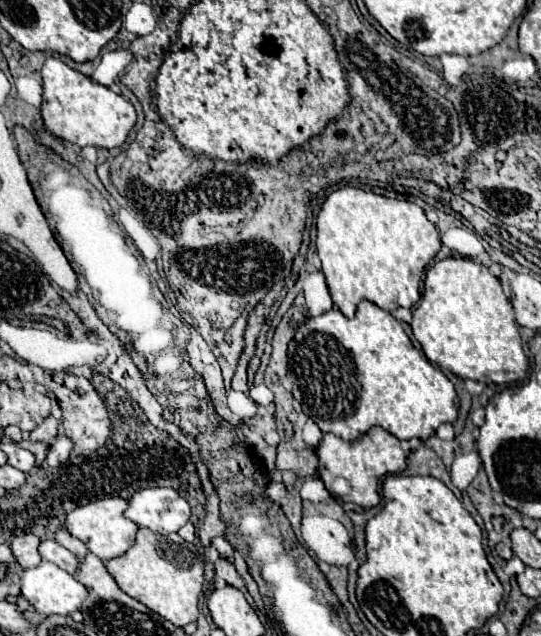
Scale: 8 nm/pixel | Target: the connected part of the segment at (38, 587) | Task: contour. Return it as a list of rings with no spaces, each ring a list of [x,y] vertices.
[[[42,559],[38,567],[24,569],[20,575],[20,595],[40,613],[40,615],[70,615],[80,609],[82,601],[86,599],[86,587],[70,573],[60,569],[58,565]]]

